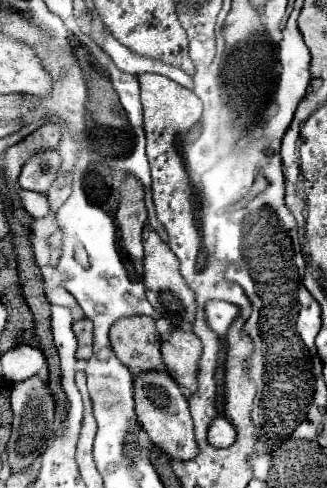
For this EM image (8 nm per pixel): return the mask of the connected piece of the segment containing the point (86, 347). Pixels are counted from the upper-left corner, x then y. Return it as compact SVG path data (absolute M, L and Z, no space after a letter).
M88 318L74 322L74 334L78 338L76 358L90 358L92 356L92 322Z

